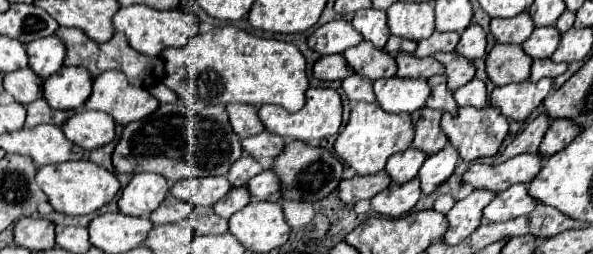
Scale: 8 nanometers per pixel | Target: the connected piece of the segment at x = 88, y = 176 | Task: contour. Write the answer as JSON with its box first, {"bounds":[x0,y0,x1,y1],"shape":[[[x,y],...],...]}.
{"bounds":[36,161,120,215],"shape":[[[68,161],[68,163],[54,163],[44,165],[36,173],[36,183],[46,193],[50,205],[64,215],[86,215],[98,211],[102,205],[112,201],[112,197],[118,193],[120,183],[114,177],[114,173],[106,171],[104,167],[92,163],[92,161]]]}

